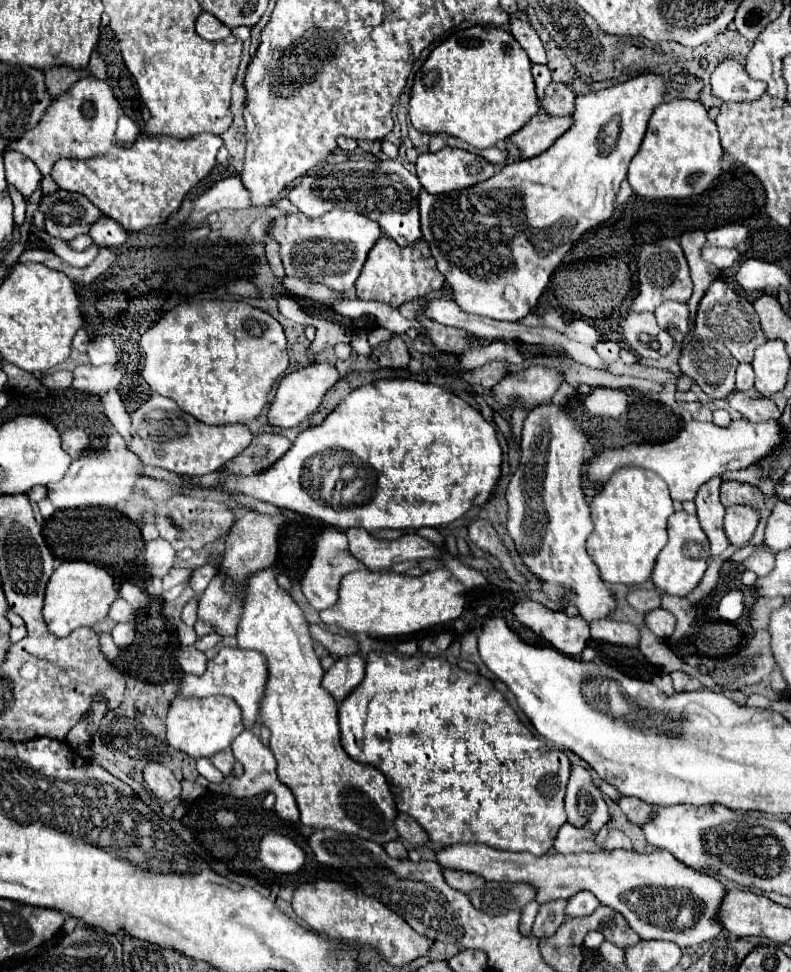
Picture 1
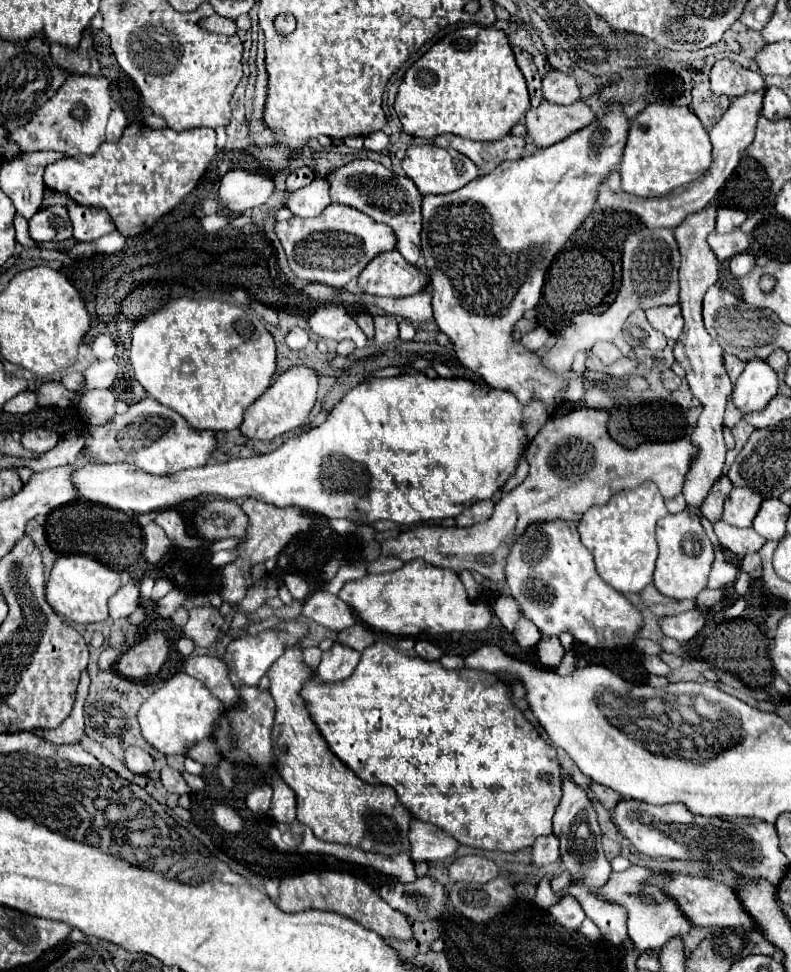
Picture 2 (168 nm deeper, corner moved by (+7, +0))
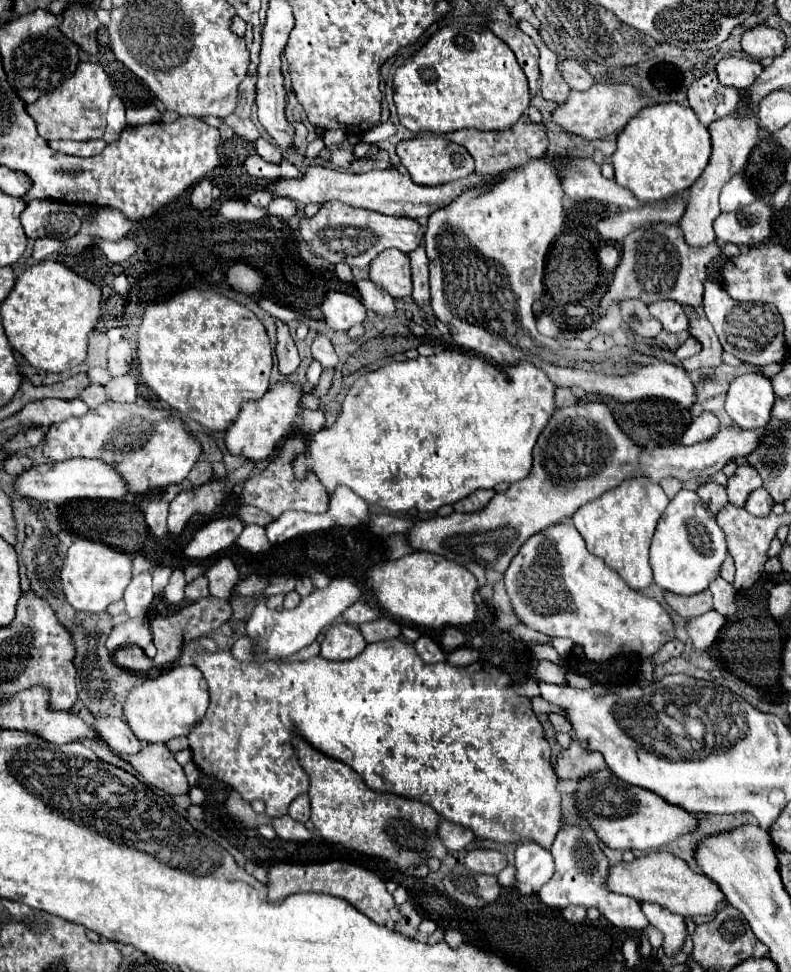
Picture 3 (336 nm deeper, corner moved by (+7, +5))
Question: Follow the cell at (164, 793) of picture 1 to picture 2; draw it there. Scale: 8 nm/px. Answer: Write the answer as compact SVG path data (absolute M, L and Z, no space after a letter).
M128 748L126 750L126 766L136 774L146 774L148 776L154 768L154 758L140 748Z

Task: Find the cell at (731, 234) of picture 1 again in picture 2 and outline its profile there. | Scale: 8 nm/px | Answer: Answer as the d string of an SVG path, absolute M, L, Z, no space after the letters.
M720 208L718 210L718 220L716 220L716 232L726 234L736 230L748 216L742 210L732 210L732 208Z

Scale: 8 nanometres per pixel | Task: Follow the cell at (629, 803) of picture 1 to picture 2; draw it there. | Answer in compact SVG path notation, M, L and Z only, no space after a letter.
M592 784L590 790L592 790L594 796L596 796L604 806L606 806L608 812L614 812L616 804L620 802L620 794L616 794L614 790L608 790L606 786L600 786L600 784Z

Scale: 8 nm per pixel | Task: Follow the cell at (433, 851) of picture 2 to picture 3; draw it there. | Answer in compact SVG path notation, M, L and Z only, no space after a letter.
M442 821L440 823L440 839L444 841L444 845L450 849L450 851L460 851L464 849L466 845L470 845L474 841L474 833L458 823L452 823L452 821Z

